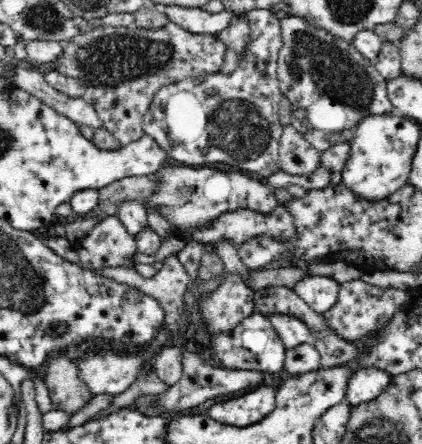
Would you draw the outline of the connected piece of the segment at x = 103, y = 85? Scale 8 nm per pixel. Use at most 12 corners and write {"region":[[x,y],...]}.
{"region":[[167,22],[97,25],[49,67],[127,146],[154,93],[221,71],[226,44]]}

